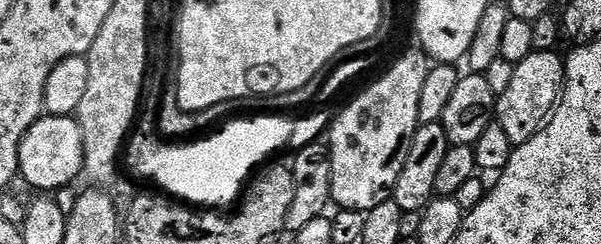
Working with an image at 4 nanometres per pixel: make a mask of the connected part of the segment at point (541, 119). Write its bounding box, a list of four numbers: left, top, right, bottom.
[495,50,567,147]

